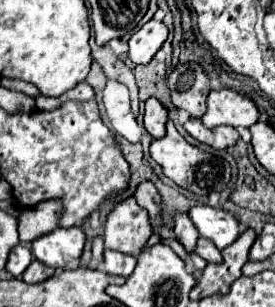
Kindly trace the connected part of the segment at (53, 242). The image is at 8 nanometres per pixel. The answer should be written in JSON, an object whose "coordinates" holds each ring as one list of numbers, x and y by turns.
{"coordinates":[[79,226,55,228,31,242,33,256,51,268,63,268,71,258,79,258,83,252,85,234]]}

